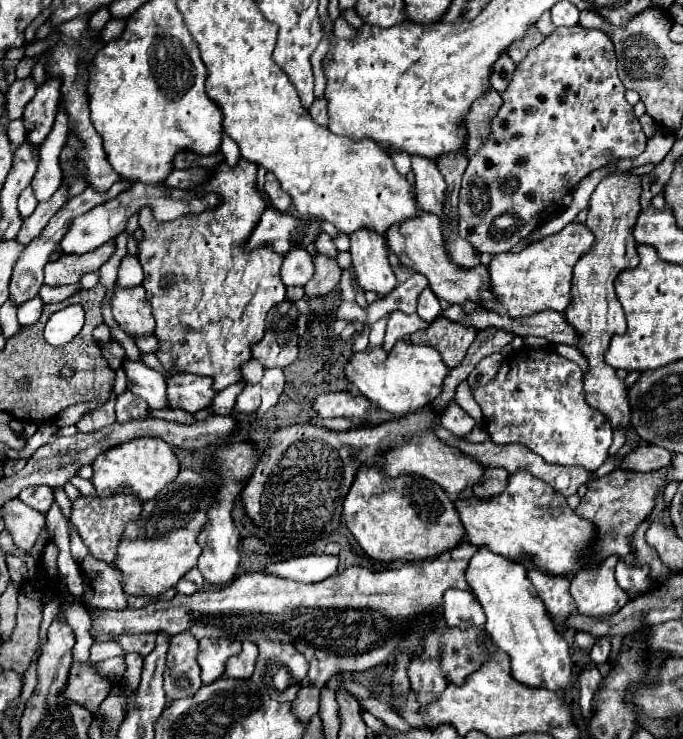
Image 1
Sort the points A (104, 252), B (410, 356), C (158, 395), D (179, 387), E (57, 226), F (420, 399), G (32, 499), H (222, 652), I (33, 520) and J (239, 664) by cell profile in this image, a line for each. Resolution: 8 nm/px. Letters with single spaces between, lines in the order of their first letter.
A
B F
C
D
E
G
H
I
J

